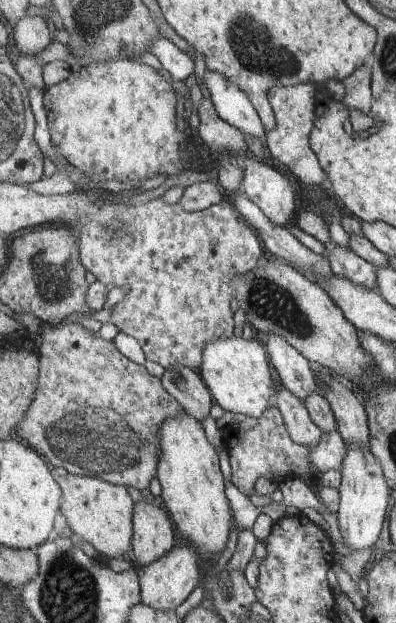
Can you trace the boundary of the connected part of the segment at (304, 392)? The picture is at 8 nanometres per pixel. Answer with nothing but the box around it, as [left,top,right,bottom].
[266,335,319,403]

